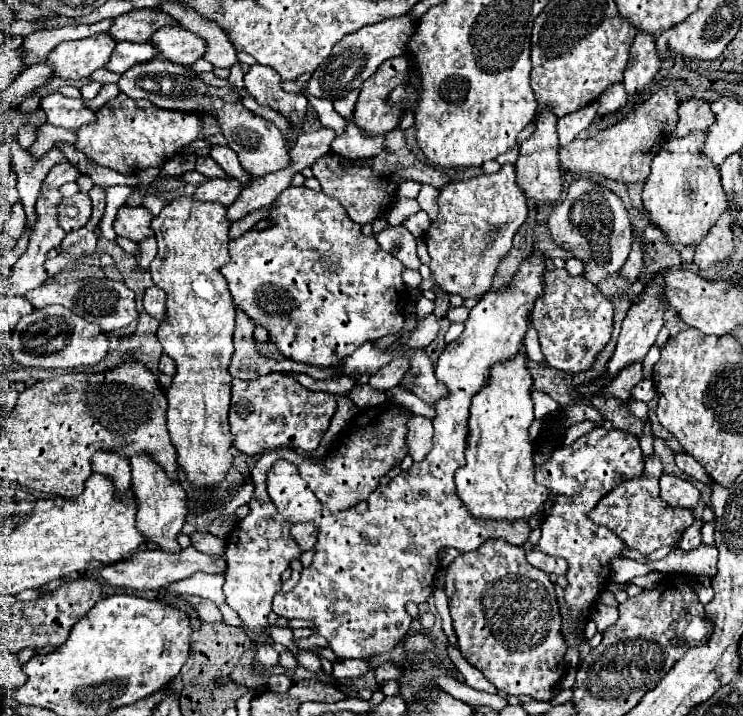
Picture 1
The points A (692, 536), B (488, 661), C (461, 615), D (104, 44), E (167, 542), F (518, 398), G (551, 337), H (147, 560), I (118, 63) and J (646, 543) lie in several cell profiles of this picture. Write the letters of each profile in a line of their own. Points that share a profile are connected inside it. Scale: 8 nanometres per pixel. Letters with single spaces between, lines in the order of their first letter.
A
B C
D
E
F
G
H
I
J

